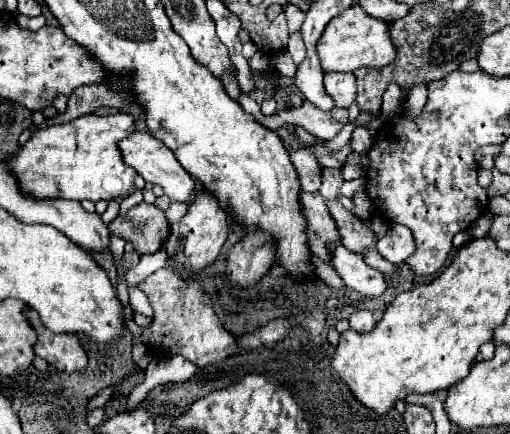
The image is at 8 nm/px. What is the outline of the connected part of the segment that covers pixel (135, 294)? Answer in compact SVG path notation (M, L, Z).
M127 287L127 291L129 291L129 303L131 303L131 307L137 313L141 313L141 315L145 315L145 317L151 319L153 317L153 309L151 309L151 305L147 301L147 295L139 287Z

